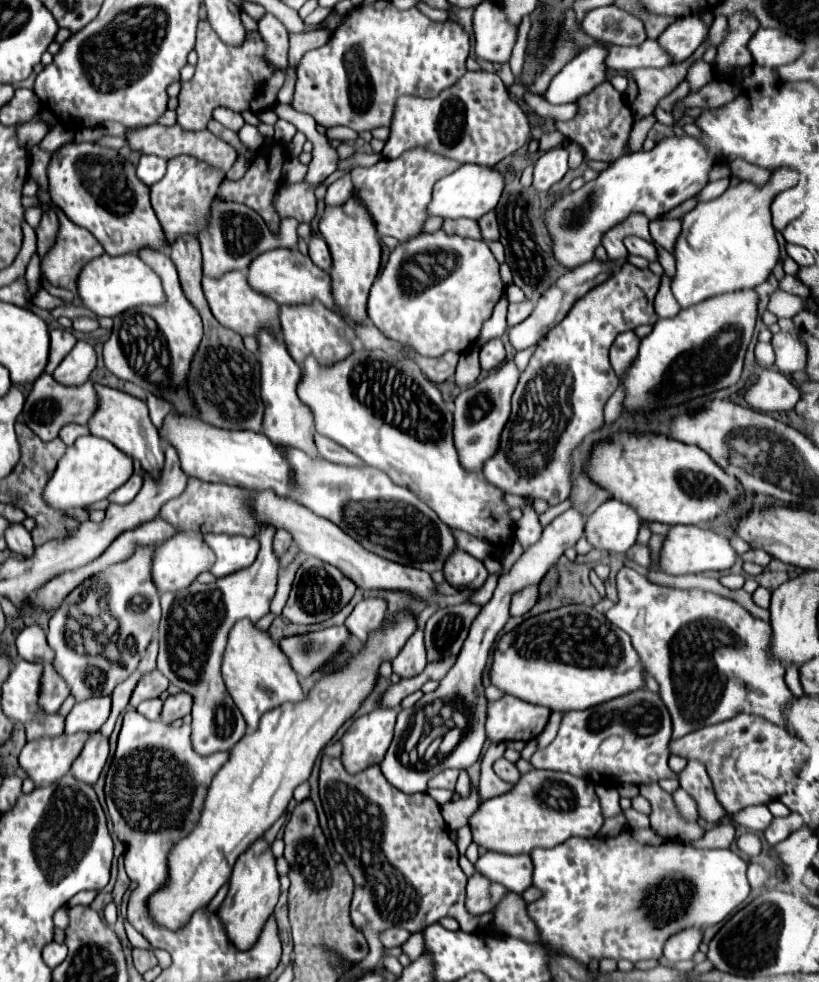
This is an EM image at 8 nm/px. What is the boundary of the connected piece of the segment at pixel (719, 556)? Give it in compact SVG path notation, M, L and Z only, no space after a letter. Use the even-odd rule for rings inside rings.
M672 526L660 554L660 570L666 574L700 574L708 570L730 570L738 558L730 538L702 526Z

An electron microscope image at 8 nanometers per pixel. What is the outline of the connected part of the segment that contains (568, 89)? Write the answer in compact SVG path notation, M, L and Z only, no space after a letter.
M594 44L572 58L550 82L544 92L544 100L550 104L576 102L580 96L592 92L606 78L604 66L606 52L600 44Z

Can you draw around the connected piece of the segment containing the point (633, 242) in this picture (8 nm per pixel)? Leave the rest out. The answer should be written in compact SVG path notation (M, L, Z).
M628 236L624 238L624 246L630 254L638 254L638 256L644 256L646 260L656 260L656 250L650 242L638 238L638 236Z

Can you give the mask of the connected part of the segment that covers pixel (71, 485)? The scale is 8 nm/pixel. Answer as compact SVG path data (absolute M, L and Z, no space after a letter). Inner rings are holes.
M92 434L82 436L66 450L62 460L58 462L56 472L52 474L50 482L44 488L44 502L50 508L56 510L72 510L72 508L82 508L88 504L94 504L98 500L104 500L120 488L128 478L132 476L132 458L120 452L114 444L110 444L104 438L96 438Z

